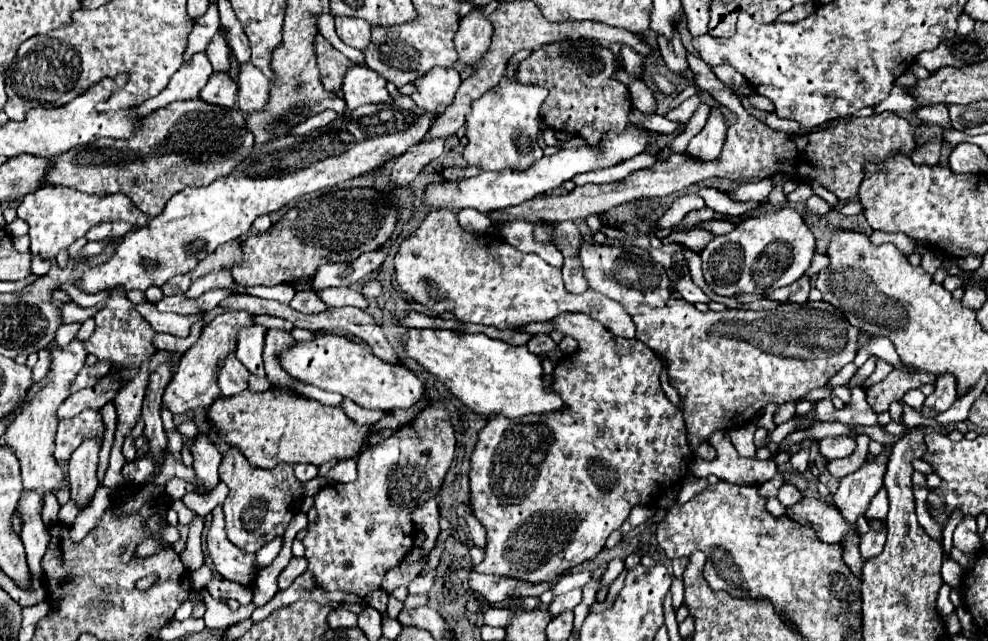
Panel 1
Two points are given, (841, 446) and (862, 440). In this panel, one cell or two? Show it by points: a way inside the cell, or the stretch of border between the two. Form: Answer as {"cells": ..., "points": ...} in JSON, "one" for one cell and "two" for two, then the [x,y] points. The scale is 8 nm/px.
{"cells":"two","points":[[827,462],[836,461],[838,459],[850,456],[855,451],[856,440]]}

